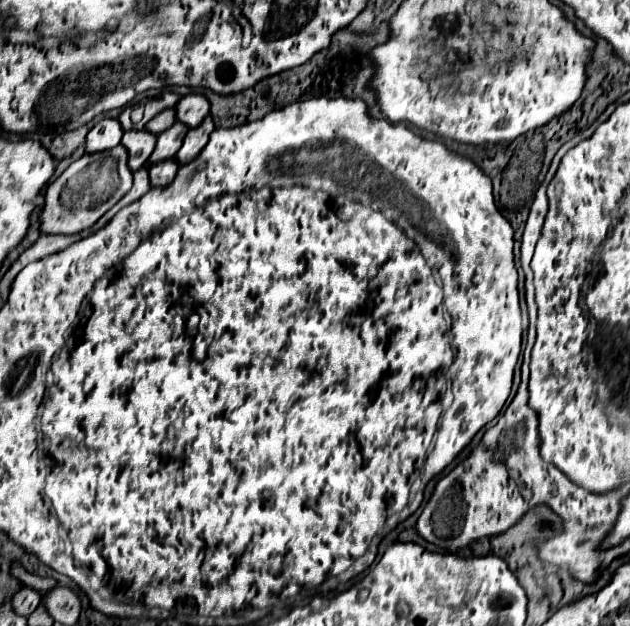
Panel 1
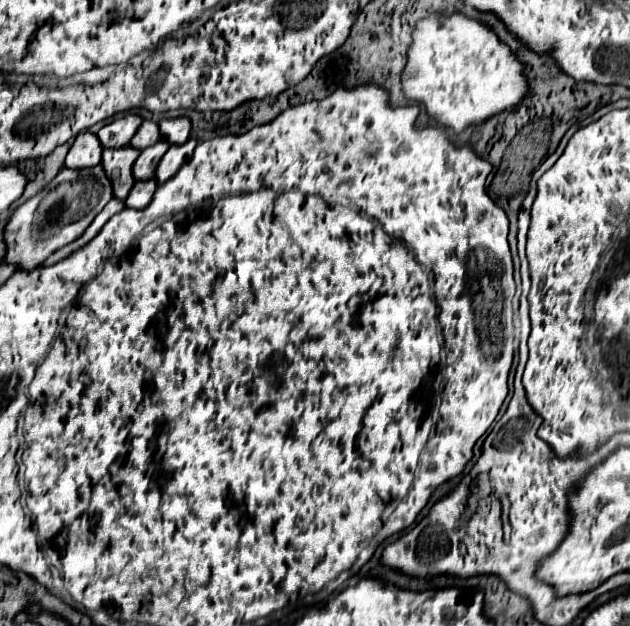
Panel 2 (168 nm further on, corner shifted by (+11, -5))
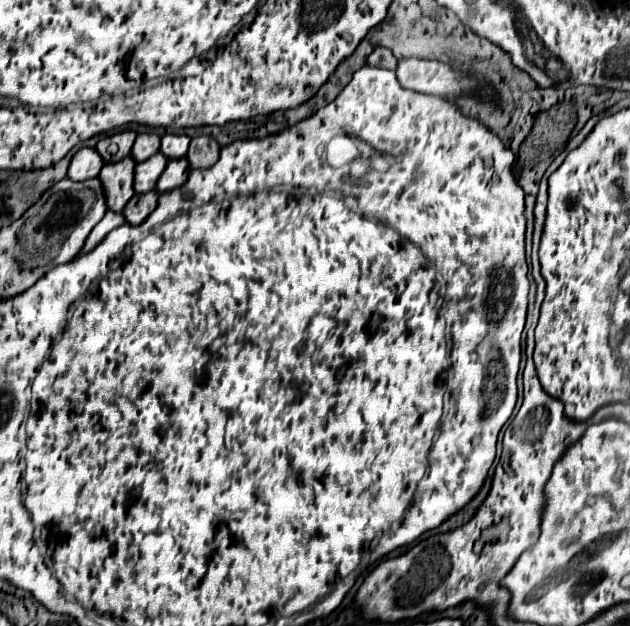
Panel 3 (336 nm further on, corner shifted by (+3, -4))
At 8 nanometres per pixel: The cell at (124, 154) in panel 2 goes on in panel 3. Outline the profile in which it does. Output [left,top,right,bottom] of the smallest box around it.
[98,157,134,213]

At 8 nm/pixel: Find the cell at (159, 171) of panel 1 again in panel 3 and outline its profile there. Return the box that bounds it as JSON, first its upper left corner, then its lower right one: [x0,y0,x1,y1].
[124,191,158,225]

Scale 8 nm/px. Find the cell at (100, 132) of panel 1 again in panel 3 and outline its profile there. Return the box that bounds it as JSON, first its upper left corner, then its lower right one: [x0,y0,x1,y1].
[68,147,104,181]

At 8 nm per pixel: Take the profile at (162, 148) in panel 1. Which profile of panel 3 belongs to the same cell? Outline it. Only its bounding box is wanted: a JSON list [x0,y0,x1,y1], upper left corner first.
[134,153,168,193]

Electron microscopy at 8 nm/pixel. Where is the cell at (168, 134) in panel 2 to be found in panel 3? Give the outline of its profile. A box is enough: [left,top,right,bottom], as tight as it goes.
[160,135,190,161]

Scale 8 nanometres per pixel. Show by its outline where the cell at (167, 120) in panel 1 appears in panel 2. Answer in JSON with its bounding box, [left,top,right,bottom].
[130,120,160,150]

